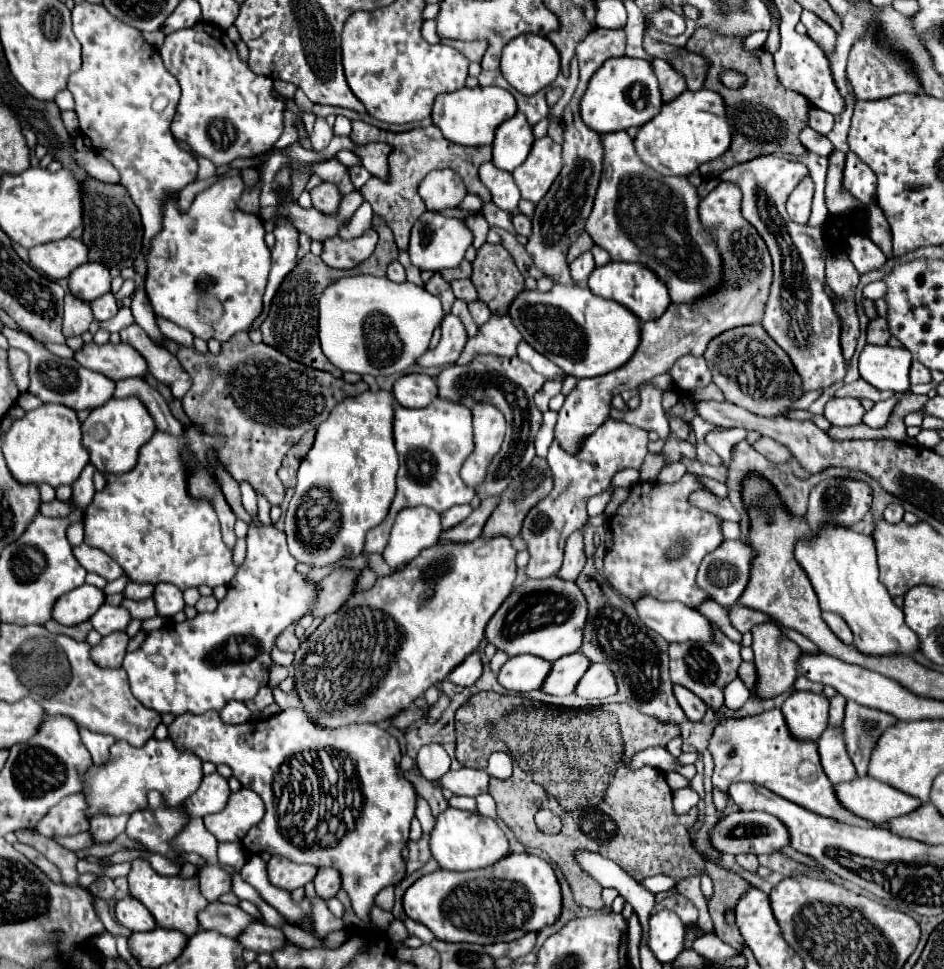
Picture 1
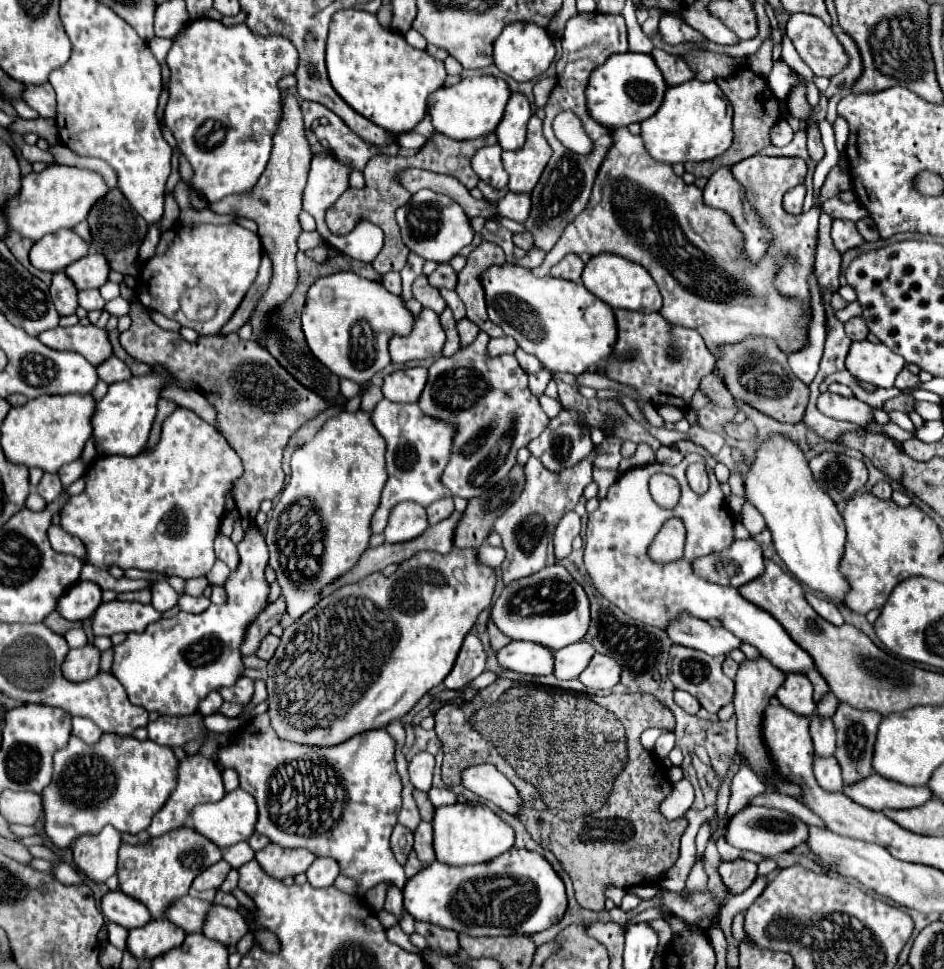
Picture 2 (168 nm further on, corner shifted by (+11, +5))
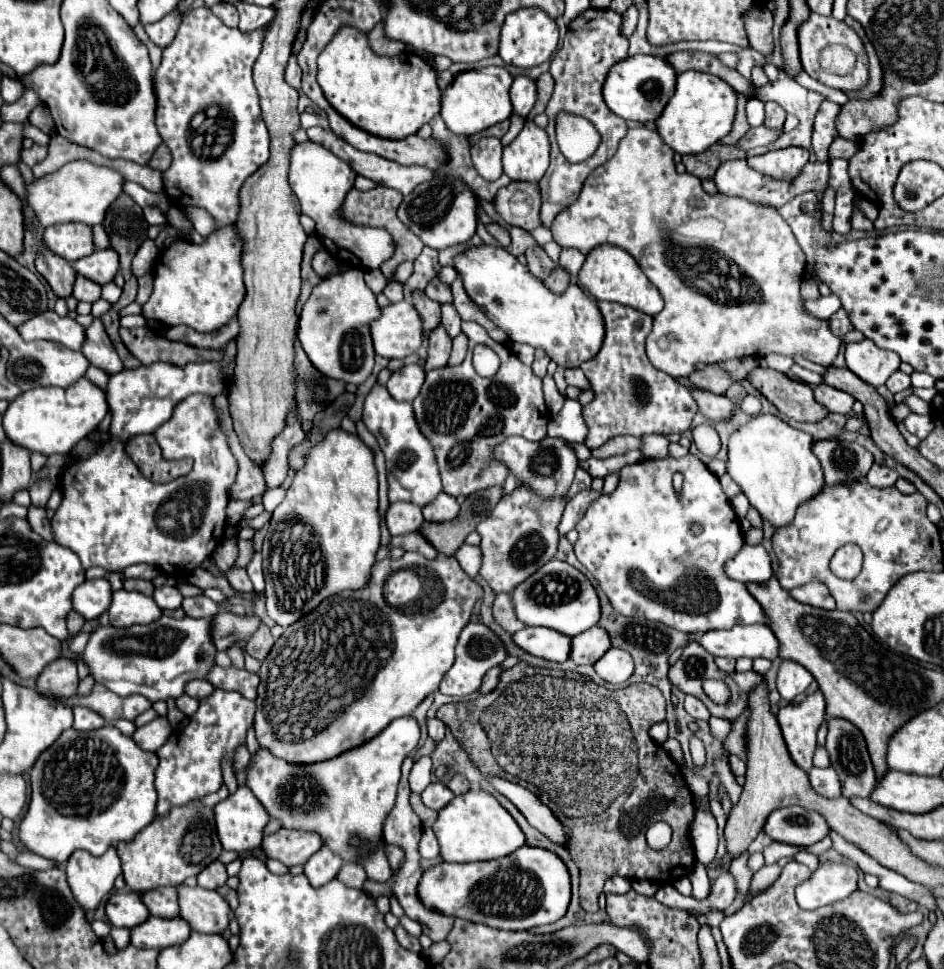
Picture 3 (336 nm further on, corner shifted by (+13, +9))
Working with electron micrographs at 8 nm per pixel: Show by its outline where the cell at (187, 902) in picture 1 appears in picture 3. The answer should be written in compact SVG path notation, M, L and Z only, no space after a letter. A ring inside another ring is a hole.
M222 785L216 793L206 795L204 799L192 801L184 807L176 807L168 817L156 817L146 829L142 829L134 841L122 841L118 847L118 855L122 861L122 873L126 885L134 893L146 893L158 887L178 887L186 877L198 875L206 865L218 859L222 845L216 835L212 809L218 801L228 797L226 785Z

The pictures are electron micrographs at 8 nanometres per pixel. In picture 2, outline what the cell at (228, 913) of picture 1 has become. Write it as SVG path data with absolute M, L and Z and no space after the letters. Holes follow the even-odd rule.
M186 895L186 897L172 901L172 905L166 909L164 917L168 921L172 921L174 925L182 927L186 933L196 933L202 929L204 915L208 913L208 909L210 909L208 901Z

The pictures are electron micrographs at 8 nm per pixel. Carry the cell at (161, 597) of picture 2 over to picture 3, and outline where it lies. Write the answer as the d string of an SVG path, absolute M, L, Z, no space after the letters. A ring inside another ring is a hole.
M162 585L162 587L156 587L154 601L162 609L178 609L180 603L182 603L182 595L174 585Z

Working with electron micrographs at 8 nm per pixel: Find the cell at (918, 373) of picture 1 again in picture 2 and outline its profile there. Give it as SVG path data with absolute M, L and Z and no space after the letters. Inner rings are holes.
M902 369L902 371L898 373L894 385L896 385L900 391L904 391L904 389L914 389L914 387L918 387L920 383L918 383L918 375L912 375L912 373L908 373L908 369Z

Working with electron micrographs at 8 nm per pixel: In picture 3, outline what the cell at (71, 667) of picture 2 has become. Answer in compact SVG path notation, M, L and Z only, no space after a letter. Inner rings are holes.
M58 657L52 661L38 677L38 691L44 697L72 697L78 689L78 671L76 659L72 657Z

